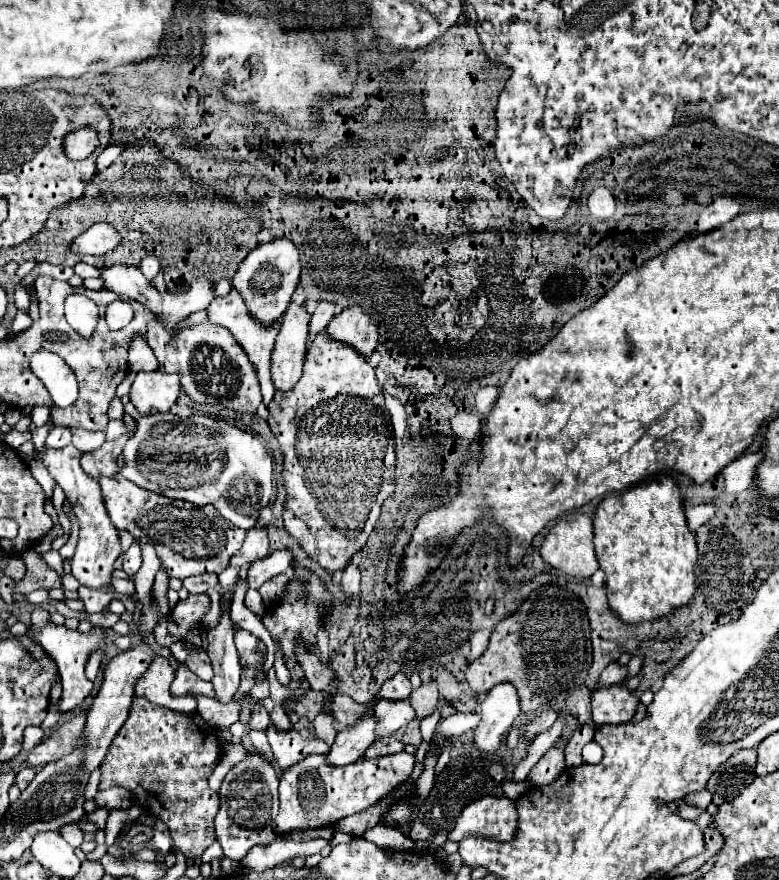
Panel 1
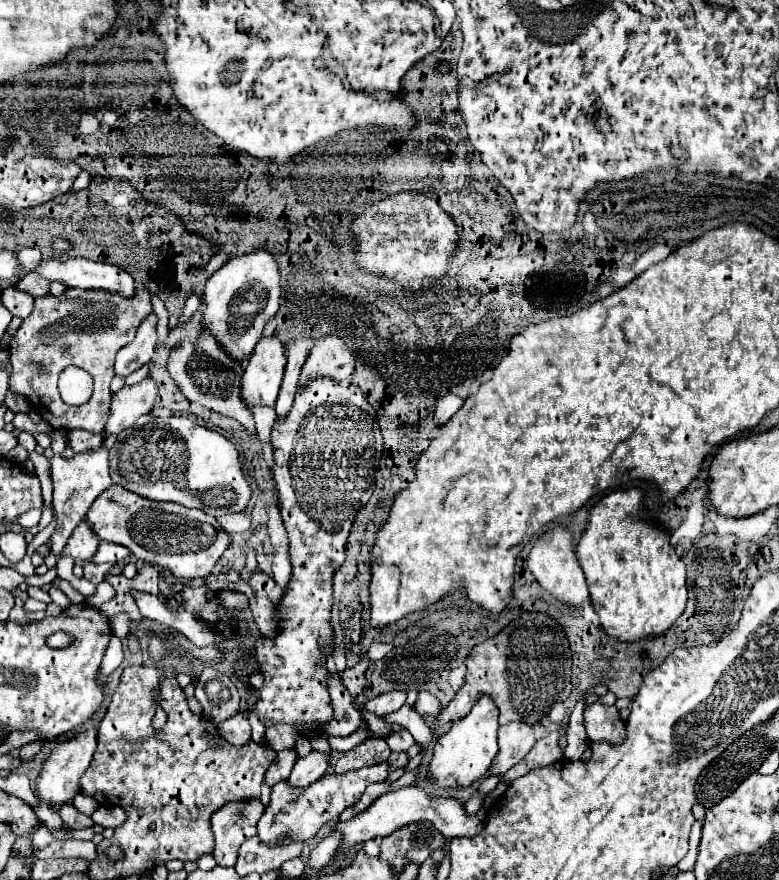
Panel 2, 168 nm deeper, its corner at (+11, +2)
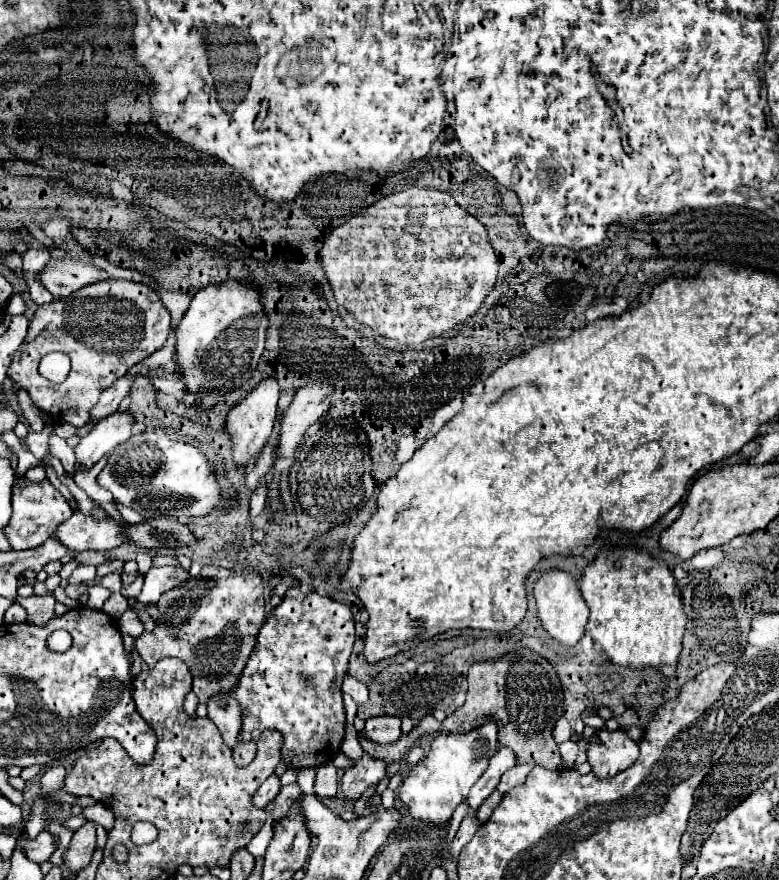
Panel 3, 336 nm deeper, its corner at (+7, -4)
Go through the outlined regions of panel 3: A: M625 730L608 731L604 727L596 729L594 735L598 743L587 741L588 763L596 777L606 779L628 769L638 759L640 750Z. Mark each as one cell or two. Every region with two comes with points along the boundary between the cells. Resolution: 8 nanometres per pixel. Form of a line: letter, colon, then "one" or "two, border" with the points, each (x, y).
A: one

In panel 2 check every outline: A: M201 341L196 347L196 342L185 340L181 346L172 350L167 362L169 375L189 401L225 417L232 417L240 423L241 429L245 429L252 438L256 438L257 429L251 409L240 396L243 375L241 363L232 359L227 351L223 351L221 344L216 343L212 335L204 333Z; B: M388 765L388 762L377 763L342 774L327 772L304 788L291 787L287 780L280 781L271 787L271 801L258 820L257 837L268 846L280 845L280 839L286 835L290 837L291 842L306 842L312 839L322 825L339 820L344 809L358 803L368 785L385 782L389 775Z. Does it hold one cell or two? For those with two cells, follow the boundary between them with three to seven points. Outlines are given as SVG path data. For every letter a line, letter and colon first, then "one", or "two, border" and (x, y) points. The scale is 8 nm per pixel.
A: one
B: one

